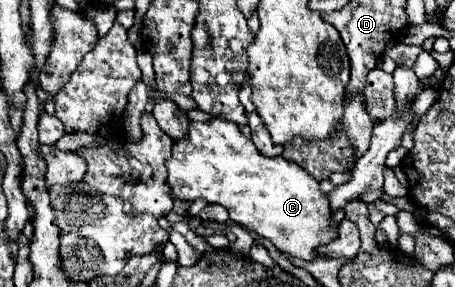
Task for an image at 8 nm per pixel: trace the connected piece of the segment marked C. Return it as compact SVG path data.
M212 118L208 122L190 122L186 140L178 140L172 146L172 156L166 160L168 166L168 184L176 198L194 202L196 198L204 198L206 202L222 204L230 220L256 232L262 238L268 238L278 250L292 254L302 260L314 260L316 246L326 244L336 234L336 224L330 222L330 206L326 204L326 196L322 196L318 182L298 164L288 162L286 158L268 158L264 156L254 142L238 128L236 122L224 118Z

